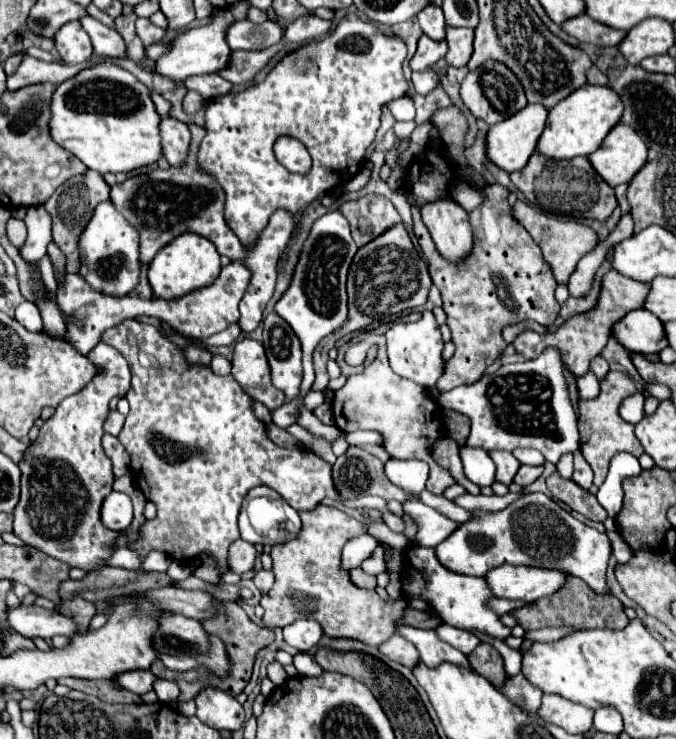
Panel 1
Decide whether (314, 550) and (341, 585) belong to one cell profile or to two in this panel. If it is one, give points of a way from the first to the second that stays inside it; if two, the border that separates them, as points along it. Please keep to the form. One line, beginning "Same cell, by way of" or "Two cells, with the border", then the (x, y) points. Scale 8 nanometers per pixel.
Same cell, by way of (325, 569)

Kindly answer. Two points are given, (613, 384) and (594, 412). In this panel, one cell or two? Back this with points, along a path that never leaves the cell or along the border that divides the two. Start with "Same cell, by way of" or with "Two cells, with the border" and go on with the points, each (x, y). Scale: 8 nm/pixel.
Same cell, by way of (612, 401)

